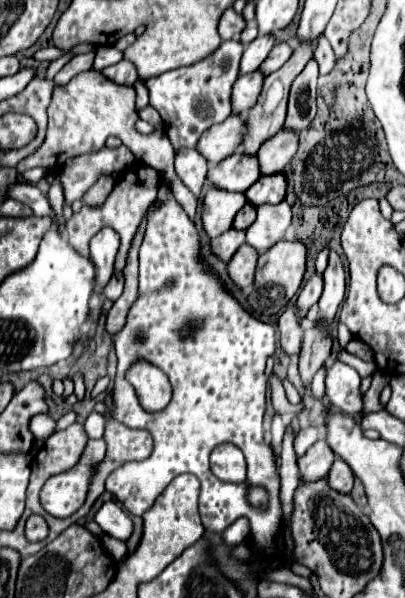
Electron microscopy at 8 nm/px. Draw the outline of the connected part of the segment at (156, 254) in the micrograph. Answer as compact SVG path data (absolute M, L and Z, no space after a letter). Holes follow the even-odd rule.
M165 180L159 182L159 192L155 198L155 206L147 220L147 230L143 244L139 248L139 296L133 302L125 326L113 336L115 352L119 358L117 376L111 388L113 406L111 410L105 408L103 400L95 404L95 410L105 420L117 420L121 424L127 424L131 428L147 428L153 434L155 446L153 454L147 460L141 462L125 462L117 470L113 470L105 480L105 490L119 498L119 502L133 514L141 516L147 512L157 496L167 488L167 484L183 472L195 474L201 482L201 494L199 494L199 514L201 522L207 532L223 532L227 526L231 526L237 518L245 516L251 522L251 536L253 542L265 560L273 560L277 556L277 534L281 530L281 504L279 504L279 466L275 462L271 446L265 444L263 438L263 416L265 416L265 364L267 358L271 358L277 350L277 330L271 324L259 322L257 318L249 316L241 304L225 290L225 286L219 282L219 278L207 270L199 262L199 232L187 212L179 206L179 202L173 198L173 194L167 190ZM187 322L193 322L193 330L187 336L181 336L181 330ZM137 332L143 332L143 342L137 342ZM145 360L157 368L161 368L173 386L173 398L167 408L161 412L145 412L137 400L135 388L125 380L127 368L137 362ZM231 442L237 448L243 450L247 460L247 478L241 484L221 482L213 472L209 470L209 454L217 444ZM249 486L263 486L269 494L265 508L253 508L249 504Z

